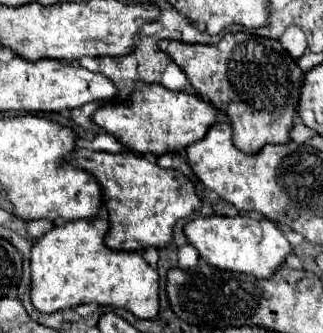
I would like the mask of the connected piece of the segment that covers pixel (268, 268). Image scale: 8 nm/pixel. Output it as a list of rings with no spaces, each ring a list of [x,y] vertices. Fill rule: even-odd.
[[[246,215],[236,217],[196,217],[184,225],[184,235],[192,247],[196,247],[200,259],[204,259],[208,265],[216,265],[218,269],[226,271],[238,271],[248,273],[260,279],[268,279],[286,259],[288,253],[292,253],[290,243],[282,235],[278,227],[274,227],[272,221],[262,219],[250,219]]]

